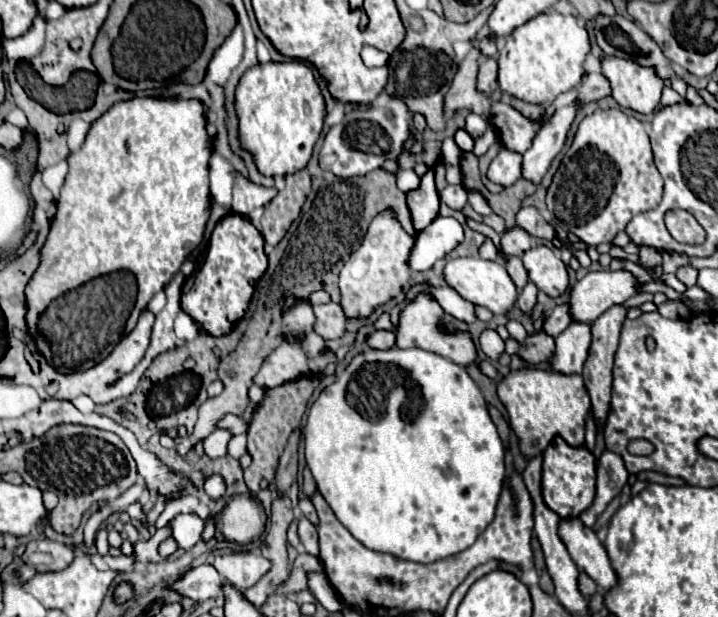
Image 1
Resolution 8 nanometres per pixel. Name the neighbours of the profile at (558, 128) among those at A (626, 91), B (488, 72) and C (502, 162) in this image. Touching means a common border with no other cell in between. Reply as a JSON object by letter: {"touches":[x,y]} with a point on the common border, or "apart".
{"A":"apart","B":"apart","C":{"touches":[521,165]}}

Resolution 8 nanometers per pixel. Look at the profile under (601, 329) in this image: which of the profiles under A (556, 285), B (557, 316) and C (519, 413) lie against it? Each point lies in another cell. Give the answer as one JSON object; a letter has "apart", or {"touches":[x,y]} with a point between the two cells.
{"A":"apart","B":"apart","C":{"touches":[586,390]}}

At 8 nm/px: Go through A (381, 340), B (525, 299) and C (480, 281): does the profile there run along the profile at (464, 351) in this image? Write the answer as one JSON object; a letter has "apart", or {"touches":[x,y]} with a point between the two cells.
{"A":{"touches":[395,338]},"B":"apart","C":"apart"}

